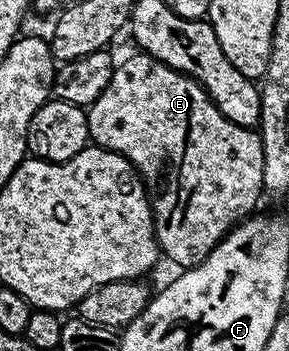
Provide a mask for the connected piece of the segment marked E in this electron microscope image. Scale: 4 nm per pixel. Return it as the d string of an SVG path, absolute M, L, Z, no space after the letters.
M136 51L133 57L128 57L123 62L117 64L114 75L110 79L110 84L106 86L106 91L98 95L98 99L93 105L87 106L88 114L88 135L89 138L101 149L113 149L116 153L122 154L136 172L140 174L140 180L143 181L145 189L150 191L150 200L152 203L152 218L156 220L156 241L160 245L161 254L165 258L169 257L174 264L179 267L191 267L200 265L214 251L217 243L223 239L227 233L232 232L241 221L253 216L257 212L256 204L264 193L264 184L262 183L262 139L255 128L247 129L222 115L218 107L212 101L207 89L199 81L192 77L187 77L184 73L179 73L170 68L166 63L154 59L148 53Z

